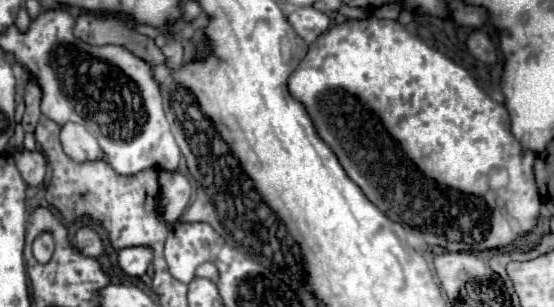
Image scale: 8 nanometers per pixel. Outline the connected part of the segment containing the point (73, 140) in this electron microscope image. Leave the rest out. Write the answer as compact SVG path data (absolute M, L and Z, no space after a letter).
M74 122L64 124L60 132L60 140L62 140L64 152L76 162L104 160L104 152L98 140L92 138L92 134L82 124L74 124Z

